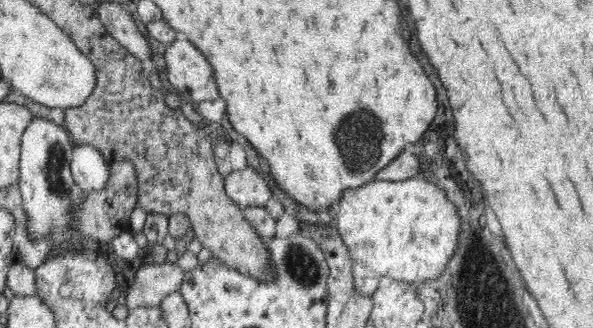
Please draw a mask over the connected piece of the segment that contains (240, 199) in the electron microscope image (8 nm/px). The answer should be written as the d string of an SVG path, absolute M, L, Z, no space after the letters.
M249 165L225 175L224 190L241 208L264 207L272 198L272 190L264 176Z

